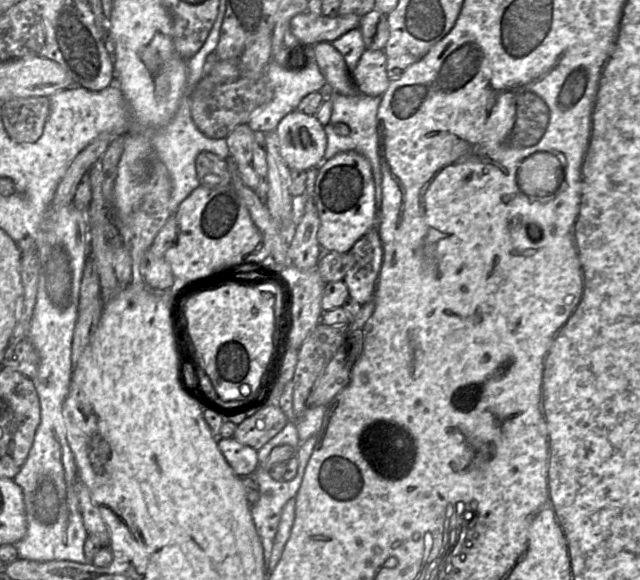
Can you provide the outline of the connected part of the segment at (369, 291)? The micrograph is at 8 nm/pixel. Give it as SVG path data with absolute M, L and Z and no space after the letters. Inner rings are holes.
M377 226L369 229L347 252L349 269L345 282L349 296L360 305L373 299L383 263L383 246Z

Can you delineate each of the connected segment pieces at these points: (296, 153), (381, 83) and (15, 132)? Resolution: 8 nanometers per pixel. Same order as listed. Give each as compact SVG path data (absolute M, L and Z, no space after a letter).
M297 110L281 119L276 128L279 153L290 170L309 170L324 161L327 136L315 115Z
M366 49L351 76L360 93L382 97L390 81L384 51Z
M48 97L14 98L1 102L4 127L19 144L35 143L42 136L49 113Z

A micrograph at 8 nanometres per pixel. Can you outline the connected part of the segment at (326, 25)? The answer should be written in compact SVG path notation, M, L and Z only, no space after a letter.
M300 13L290 21L292 34L303 44L314 45L319 42L332 42L352 29L359 29L361 16L325 17L318 13Z

